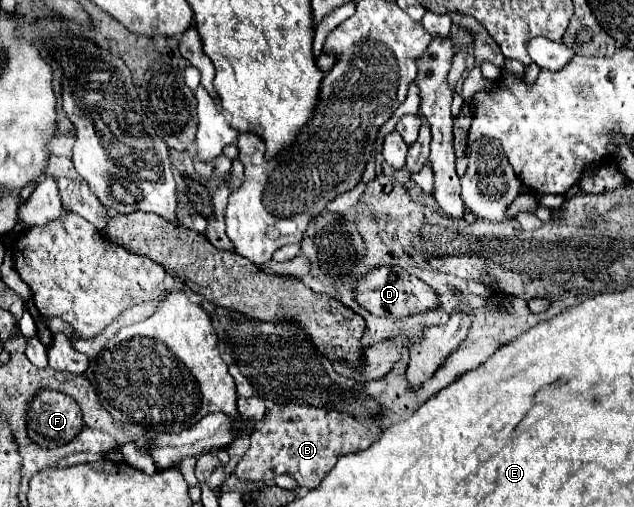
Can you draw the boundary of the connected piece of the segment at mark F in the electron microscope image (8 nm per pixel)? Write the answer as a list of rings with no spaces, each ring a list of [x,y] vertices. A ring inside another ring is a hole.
[[[42,389],[26,411],[26,429],[40,447],[60,447],[82,431],[80,407],[60,391]]]

